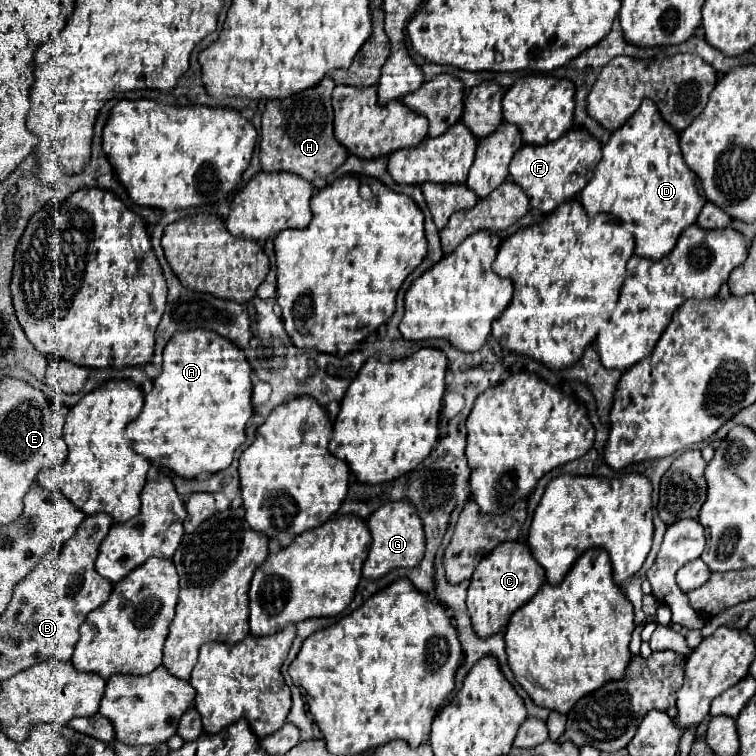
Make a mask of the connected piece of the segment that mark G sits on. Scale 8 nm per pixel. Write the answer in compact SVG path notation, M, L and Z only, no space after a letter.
M397 500L391 506L381 506L369 516L367 526L371 530L373 544L363 564L365 578L375 580L385 576L391 568L399 568L399 566L411 568L417 562L421 562L421 556L425 554L425 534L423 534L423 524L417 516L417 508L409 500Z

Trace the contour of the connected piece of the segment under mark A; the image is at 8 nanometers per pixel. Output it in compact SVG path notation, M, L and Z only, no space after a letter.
M203 328L177 332L163 350L163 370L153 380L153 390L145 394L145 406L141 414L127 428L131 448L145 456L151 464L165 466L179 476L197 478L199 474L219 472L233 462L235 450L247 438L245 426L253 416L251 394L251 364L237 344Z

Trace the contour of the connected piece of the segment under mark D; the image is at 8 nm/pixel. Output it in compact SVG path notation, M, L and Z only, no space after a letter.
M645 98L639 110L611 134L593 178L579 200L591 214L607 212L629 222L635 236L635 254L659 260L677 242L677 236L697 220L707 198L695 184L695 172L683 162L679 134L663 120L653 100Z

